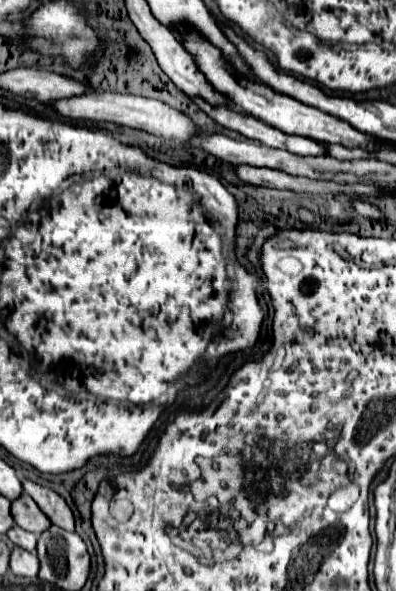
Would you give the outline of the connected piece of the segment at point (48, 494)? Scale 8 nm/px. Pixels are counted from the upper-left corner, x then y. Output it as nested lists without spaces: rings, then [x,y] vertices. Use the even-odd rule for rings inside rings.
[[[23,479],[23,491],[27,491],[27,495],[33,497],[33,501],[41,507],[41,511],[51,519],[53,525],[73,531],[75,519],[73,519],[69,505],[65,503],[65,499],[61,495],[57,495],[53,489],[47,489],[29,479]]]

